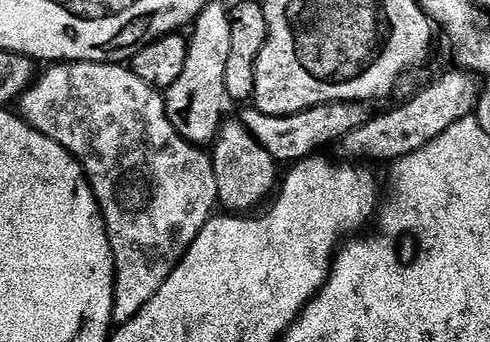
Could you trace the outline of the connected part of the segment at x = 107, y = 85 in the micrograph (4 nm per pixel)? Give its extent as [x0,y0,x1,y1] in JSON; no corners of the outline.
[19,62,219,324]

